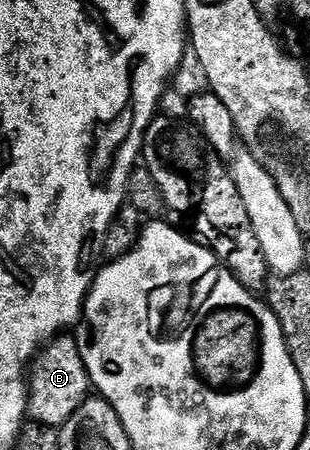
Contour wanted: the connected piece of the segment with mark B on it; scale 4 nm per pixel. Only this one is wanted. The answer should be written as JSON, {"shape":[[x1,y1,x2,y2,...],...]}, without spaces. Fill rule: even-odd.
{"shape":[[60,333,36,354,29,371,27,409,36,424,56,429,63,426,77,409,84,406,87,391,92,390,91,378,87,375,81,343,71,333]]}

